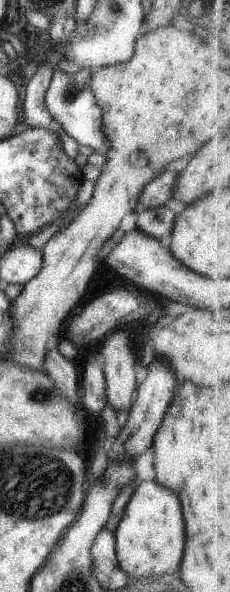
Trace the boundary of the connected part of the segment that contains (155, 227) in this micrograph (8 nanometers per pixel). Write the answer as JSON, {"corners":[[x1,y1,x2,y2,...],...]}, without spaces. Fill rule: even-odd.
{"corners":[[164,205,143,209,136,213,136,230,141,231,147,236,152,236,157,240,161,236,165,236,165,234,170,234,176,215,173,210]]}

